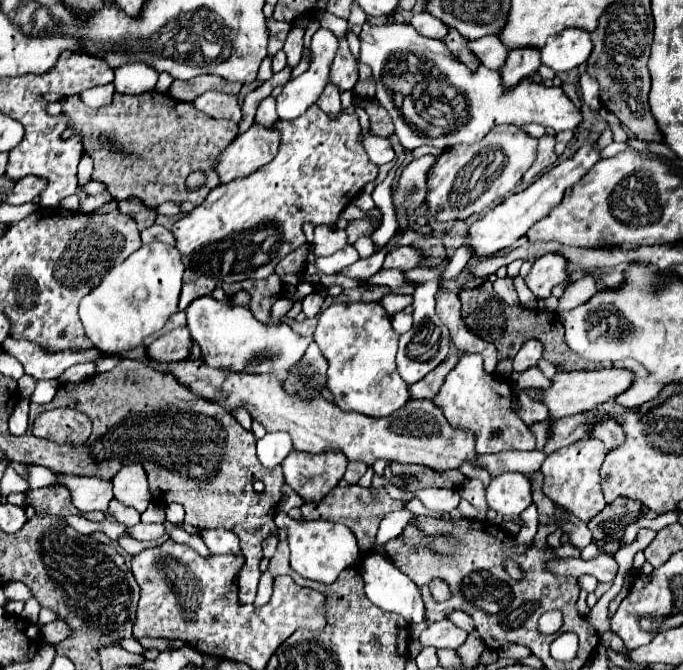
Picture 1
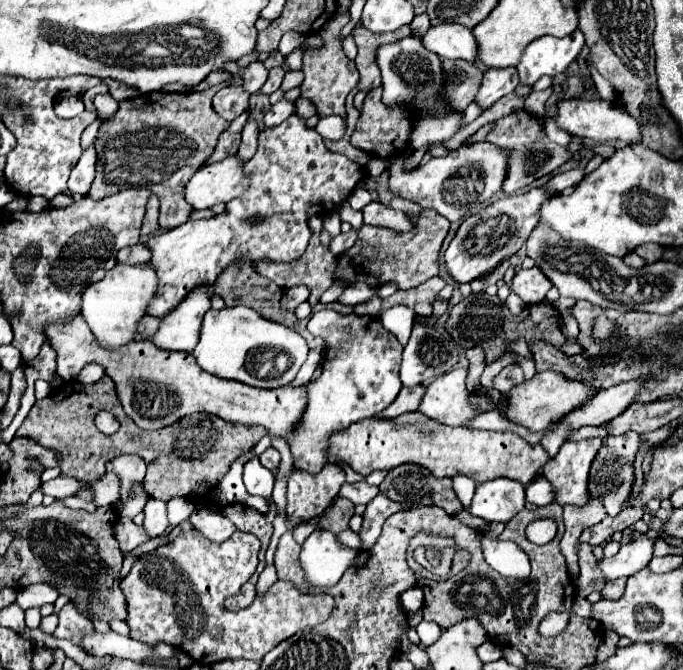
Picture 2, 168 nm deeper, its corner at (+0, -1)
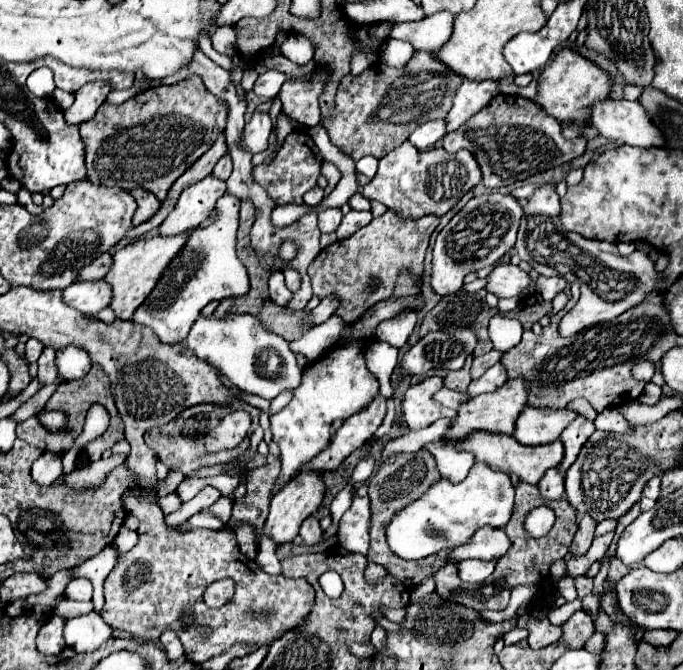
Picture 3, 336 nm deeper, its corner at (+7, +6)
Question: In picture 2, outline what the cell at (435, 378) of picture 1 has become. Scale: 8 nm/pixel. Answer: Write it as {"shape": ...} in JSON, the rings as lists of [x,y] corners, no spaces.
{"shape":[[[416,385],[416,387],[402,387],[400,395],[394,399],[392,407],[386,407],[384,413],[380,413],[380,417],[398,417],[406,411],[416,411],[420,407],[420,399],[424,397],[426,387],[424,385]]]}

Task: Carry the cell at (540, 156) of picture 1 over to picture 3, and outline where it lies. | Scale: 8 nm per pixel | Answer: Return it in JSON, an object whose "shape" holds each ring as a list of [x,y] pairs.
{"shape":[[[497,94],[481,112],[471,116],[461,128],[451,134],[445,134],[443,148],[447,152],[459,152],[461,148],[469,150],[483,172],[483,186],[499,190],[503,186],[523,182],[533,174],[545,172],[549,168],[561,166],[573,158],[583,156],[587,140],[565,140],[561,136],[561,124],[555,118],[547,116],[541,108],[537,108],[533,100]]]}

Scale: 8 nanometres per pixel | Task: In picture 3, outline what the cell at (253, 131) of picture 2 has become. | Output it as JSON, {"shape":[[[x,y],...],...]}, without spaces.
{"shape":[[[223,156],[223,158],[215,164],[215,168],[213,168],[213,176],[217,176],[219,180],[227,180],[229,174],[231,174],[231,170],[233,170],[231,158],[229,158],[229,156]]]}

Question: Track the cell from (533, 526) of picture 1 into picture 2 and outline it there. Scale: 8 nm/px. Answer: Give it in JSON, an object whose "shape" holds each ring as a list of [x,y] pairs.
{"shape":[[[544,475],[534,477],[526,485],[526,501],[530,501],[534,505],[546,505],[546,503],[554,501],[554,491],[550,489],[550,483],[544,479]]]}

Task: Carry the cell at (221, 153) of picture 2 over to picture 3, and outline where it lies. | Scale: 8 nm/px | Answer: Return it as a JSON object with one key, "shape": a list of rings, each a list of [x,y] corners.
{"shape":[[[221,134],[221,136],[217,138],[217,142],[215,142],[197,162],[195,162],[185,174],[181,174],[181,176],[175,180],[175,184],[173,184],[173,186],[169,188],[169,192],[167,192],[167,198],[163,200],[161,208],[157,210],[157,214],[151,216],[149,222],[143,222],[141,226],[133,226],[133,228],[127,232],[125,238],[137,240],[137,238],[141,238],[145,232],[157,228],[157,226],[167,218],[167,214],[173,210],[173,206],[175,206],[179,194],[181,194],[185,188],[189,188],[191,184],[195,184],[195,182],[203,180],[205,176],[209,176],[211,170],[213,170],[213,166],[217,164],[217,160],[219,160],[225,152],[227,152],[227,144],[225,144],[225,136]]]}

